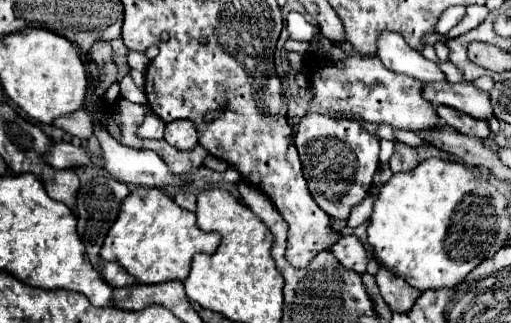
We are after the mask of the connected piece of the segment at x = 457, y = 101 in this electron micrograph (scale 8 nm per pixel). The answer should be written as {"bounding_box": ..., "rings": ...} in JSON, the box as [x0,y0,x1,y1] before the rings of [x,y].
{"bounding_box":[424,83,494,119],"rings":[[[424,83],[424,97],[432,105],[448,105],[448,107],[464,111],[476,119],[494,117],[490,95],[484,93],[482,89],[474,87],[472,83],[458,83],[458,85],[452,85],[452,83],[428,85],[428,83]]]}

